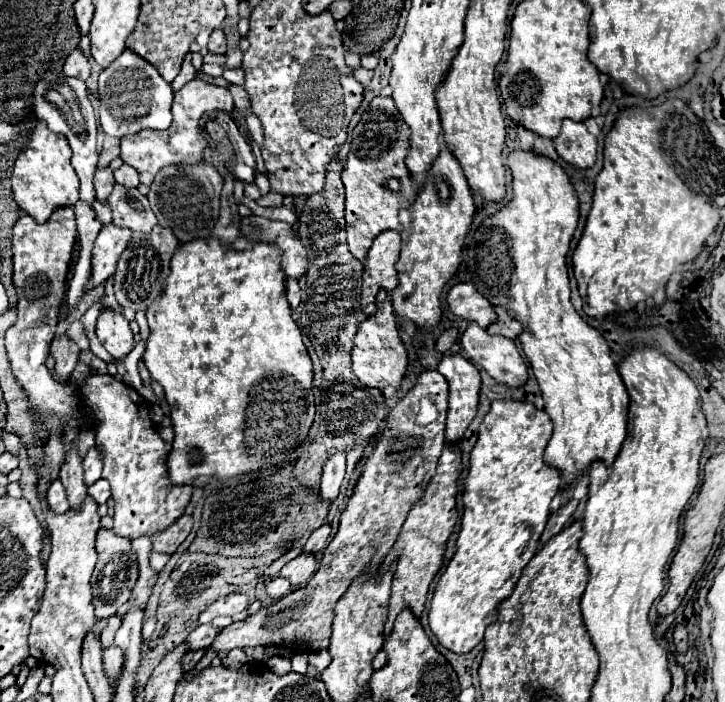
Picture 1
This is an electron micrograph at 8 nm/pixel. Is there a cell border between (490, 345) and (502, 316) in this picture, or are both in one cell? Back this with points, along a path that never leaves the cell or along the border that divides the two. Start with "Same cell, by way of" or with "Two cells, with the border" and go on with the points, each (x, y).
Two cells, with the border (486, 329), (486, 331), (489, 334), (506, 336), (507, 338), (510, 338), (511, 340), (517, 342)

